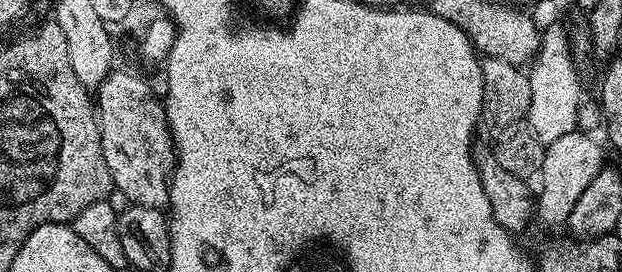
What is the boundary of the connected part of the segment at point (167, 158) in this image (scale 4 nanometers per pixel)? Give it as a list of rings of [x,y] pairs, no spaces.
[[[112,71],[99,88],[94,93],[94,108],[98,114],[98,124],[100,126],[100,142],[102,143],[102,155],[106,159],[106,167],[110,167],[110,175],[112,176],[112,184],[114,189],[122,192],[128,197],[129,202],[133,205],[145,205],[146,207],[154,207],[155,209],[167,206],[168,204],[168,183],[172,175],[172,170],[176,164],[177,152],[172,143],[172,132],[168,130],[168,116],[164,113],[164,107],[161,98],[152,94],[152,89],[139,77],[136,73],[117,73]]]

